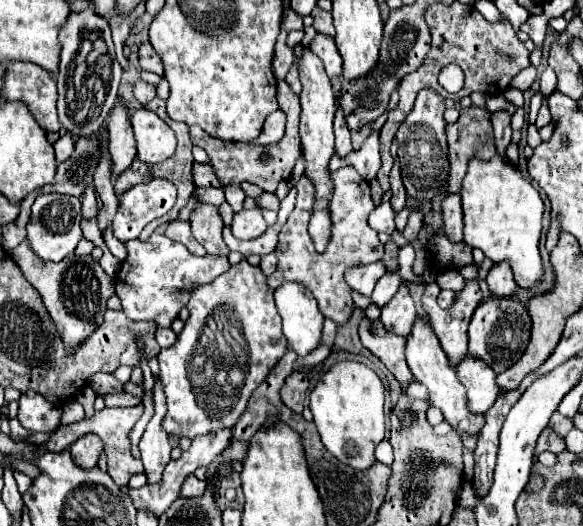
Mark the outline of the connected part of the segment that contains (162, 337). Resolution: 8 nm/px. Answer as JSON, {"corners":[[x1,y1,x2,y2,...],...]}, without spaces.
{"corners":[[159,326,157,332,155,332,155,338,157,338,157,342,159,342,161,348,167,348,167,346,175,344,177,334,175,334,171,328,161,328,161,326]]}

